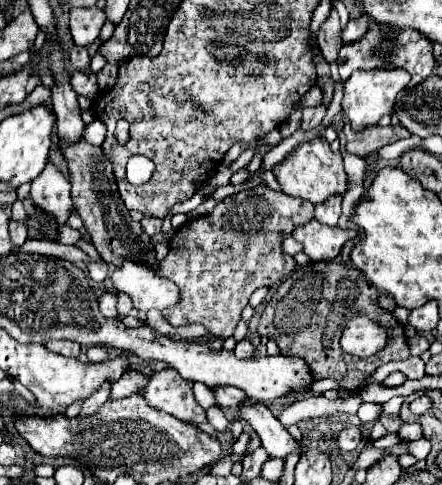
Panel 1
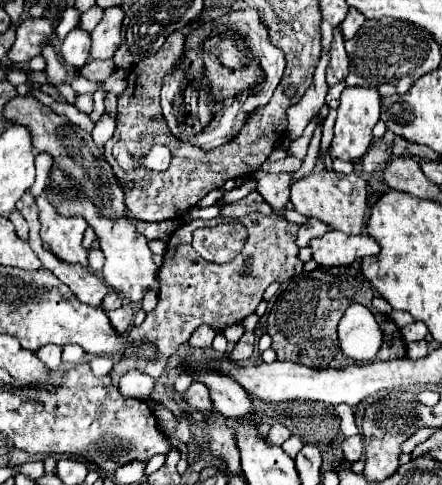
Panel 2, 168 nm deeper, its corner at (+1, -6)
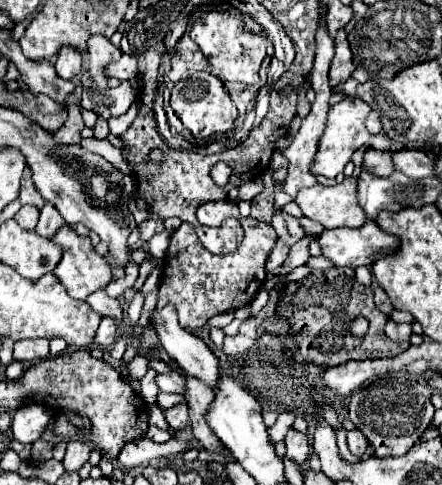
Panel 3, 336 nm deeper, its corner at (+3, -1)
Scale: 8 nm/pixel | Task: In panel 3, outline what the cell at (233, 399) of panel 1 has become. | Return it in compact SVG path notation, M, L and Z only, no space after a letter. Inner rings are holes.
M178 371L158 373L156 383L158 383L160 391L168 391L168 393L184 393L184 385L186 385L184 377Z

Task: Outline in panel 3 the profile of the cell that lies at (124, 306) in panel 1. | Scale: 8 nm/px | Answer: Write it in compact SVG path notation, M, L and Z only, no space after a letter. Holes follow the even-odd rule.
M102 317L100 327L98 327L98 333L94 337L94 345L106 349L106 347L114 345L116 335L118 335L118 323L114 319L110 319L110 317Z

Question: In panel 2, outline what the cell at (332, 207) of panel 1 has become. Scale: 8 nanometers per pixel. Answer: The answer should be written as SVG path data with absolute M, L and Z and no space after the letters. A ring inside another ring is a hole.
M310 218L302 228L300 228L300 232L298 232L298 246L302 248L302 246L308 246L308 242L312 240L312 238L316 238L316 236L322 236L324 232L328 232L330 230L330 226L324 226L324 222L320 222L320 220L316 220L316 218Z

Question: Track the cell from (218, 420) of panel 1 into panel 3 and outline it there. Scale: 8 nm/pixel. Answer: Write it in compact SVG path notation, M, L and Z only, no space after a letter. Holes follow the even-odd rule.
M158 393L156 397L156 403L162 407L162 409L168 409L168 407L174 407L178 403L182 403L184 397L180 393Z

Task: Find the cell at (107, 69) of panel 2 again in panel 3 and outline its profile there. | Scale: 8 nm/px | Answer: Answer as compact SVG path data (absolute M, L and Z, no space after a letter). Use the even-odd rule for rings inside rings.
M122 55L120 61L110 63L106 71L110 77L116 77L120 81L128 81L138 75L138 61L134 55Z

